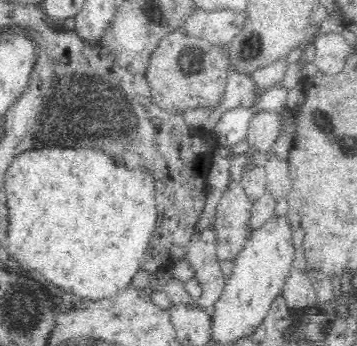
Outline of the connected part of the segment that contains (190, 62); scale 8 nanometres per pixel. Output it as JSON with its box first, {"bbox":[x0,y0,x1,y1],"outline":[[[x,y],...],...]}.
{"bbox":[145,33,228,115],"outline":[[[169,33],[158,43],[145,74],[153,94],[154,102],[174,115],[183,114],[189,108],[205,107],[212,109],[221,102],[226,87],[228,60],[216,47],[204,45],[201,39],[187,33]]]}

